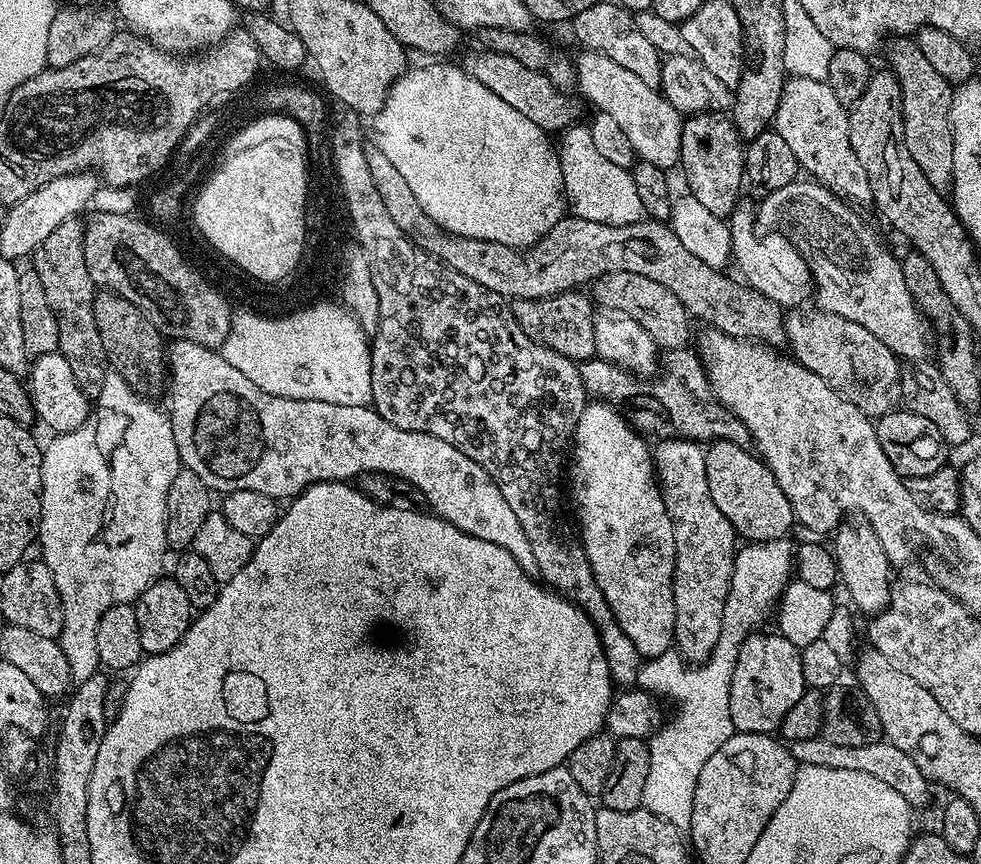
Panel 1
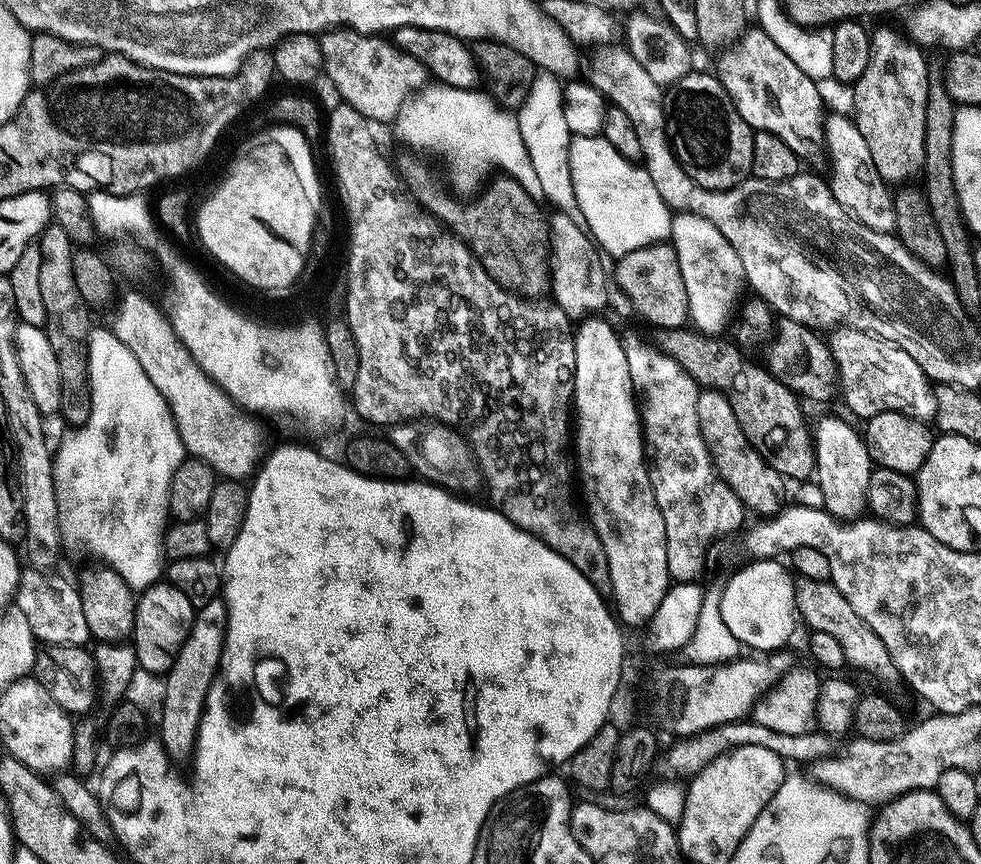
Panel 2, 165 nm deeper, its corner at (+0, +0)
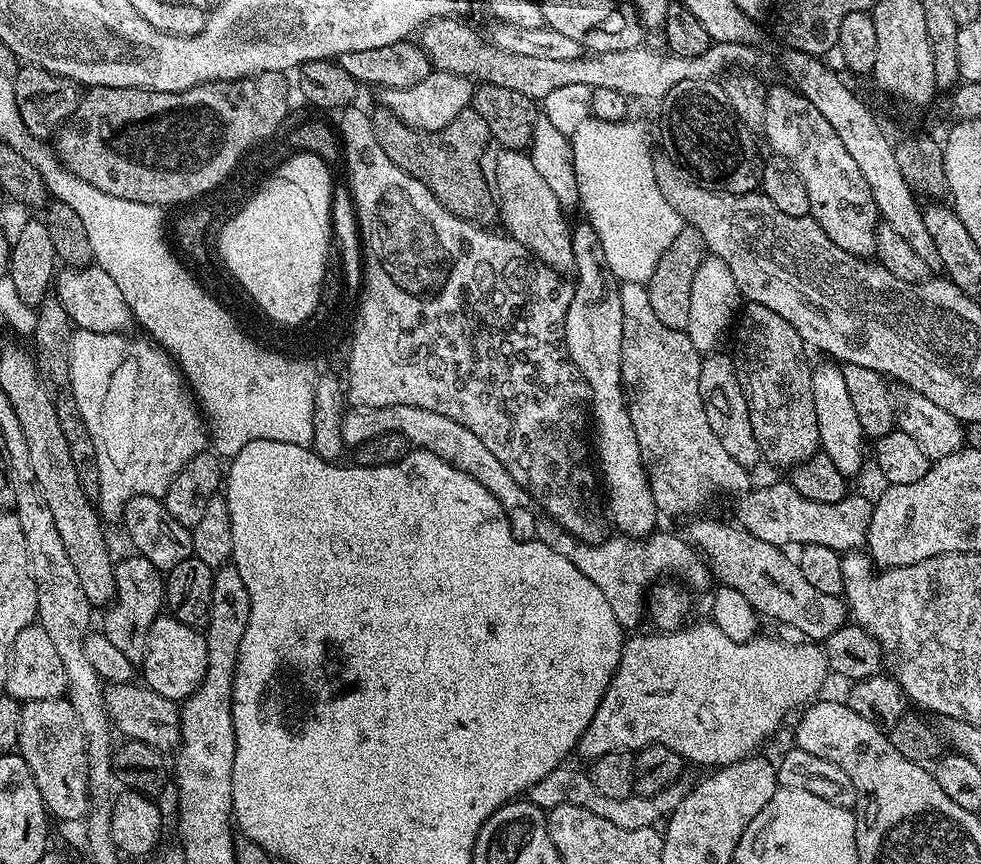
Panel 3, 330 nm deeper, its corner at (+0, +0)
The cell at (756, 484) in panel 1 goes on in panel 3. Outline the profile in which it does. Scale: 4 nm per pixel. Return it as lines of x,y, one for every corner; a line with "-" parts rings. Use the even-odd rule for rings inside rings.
716,350
701,359
698,390
702,394
706,410
706,422
710,422
710,430
718,434
718,442
722,442
726,454
730,454
730,458
734,458
734,462
744,468
755,469
755,464
761,463
762,457
758,442
754,442
754,430
750,426
748,399
736,377
736,367
732,365
731,355
724,353
723,356
720,350

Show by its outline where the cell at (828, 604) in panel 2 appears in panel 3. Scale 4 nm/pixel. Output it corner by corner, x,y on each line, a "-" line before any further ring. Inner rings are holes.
692,518
688,524
688,533
686,533
686,539
697,552
700,553
703,561
708,566
709,573
716,576
721,585
726,587
732,587
738,591
740,588
750,588
750,574
752,578
754,576
762,576
762,570
764,570
764,576
774,580
774,586
780,586
791,594
788,609
784,612
783,618
779,621
781,625
797,628
802,630
802,634
805,638
812,642
823,642
830,634
834,634
834,630
838,630
846,622
846,604
839,595
831,596
830,594
824,594
820,590
814,590
814,586
810,585
810,582
806,580
802,575
802,570
799,563
794,562
788,556
783,556
784,552
779,547
771,545
770,542
764,542
761,538
755,537
754,534
747,531
747,529
737,526
735,523
723,524
720,520
696,520
700,518

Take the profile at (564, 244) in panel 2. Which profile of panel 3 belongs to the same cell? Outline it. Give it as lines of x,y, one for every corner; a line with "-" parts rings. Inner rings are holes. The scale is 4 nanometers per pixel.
503,149
496,153
496,164
485,159
482,172
496,201
499,223
504,223
503,231
555,272
571,273
576,263
570,224
564,221
564,212
556,201
554,191
550,190
545,179
538,174
527,151

